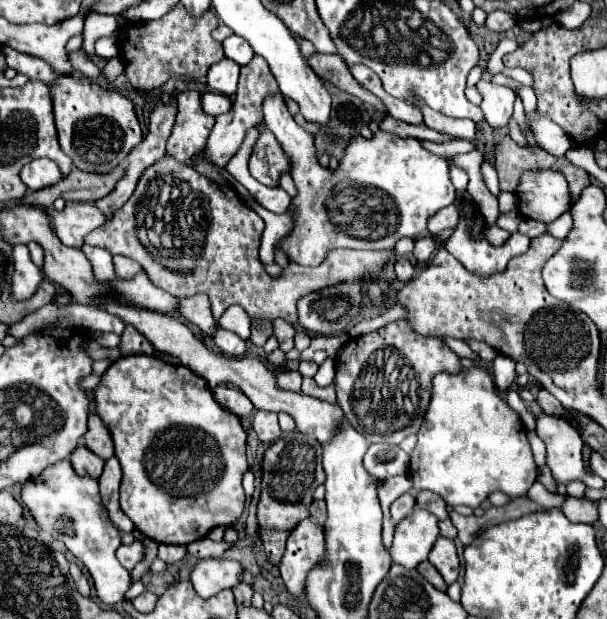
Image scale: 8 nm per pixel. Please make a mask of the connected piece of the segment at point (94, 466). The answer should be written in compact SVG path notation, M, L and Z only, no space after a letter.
M79 445L71 453L71 465L77 475L91 475L93 479L99 479L101 471L103 471L103 463L105 461L101 457L97 457L95 453L91 453L85 445Z

